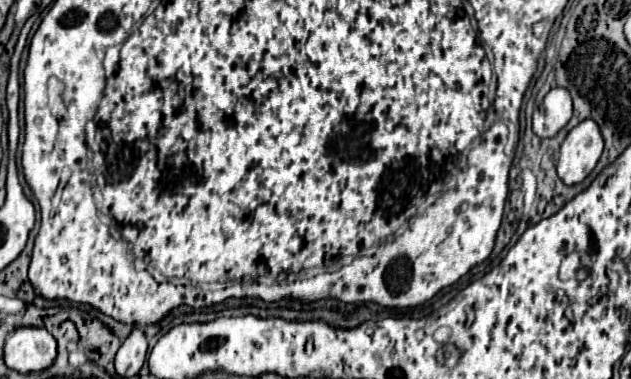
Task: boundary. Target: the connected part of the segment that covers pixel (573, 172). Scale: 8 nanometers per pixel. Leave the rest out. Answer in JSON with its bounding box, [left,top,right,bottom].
[558,119,604,185]

